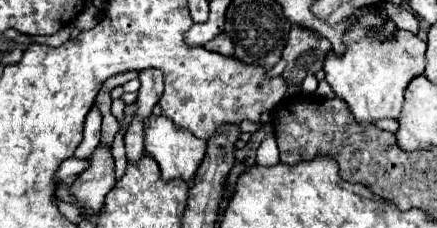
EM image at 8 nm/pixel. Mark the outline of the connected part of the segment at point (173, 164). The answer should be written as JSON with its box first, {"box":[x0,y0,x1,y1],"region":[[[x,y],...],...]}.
{"box":[146,114,206,182],"region":[[[152,114],[150,118],[146,118],[146,152],[158,162],[164,180],[182,178],[182,180],[190,182],[206,154],[206,140],[194,138],[194,134],[190,134],[188,130],[180,130],[166,116]]]}

